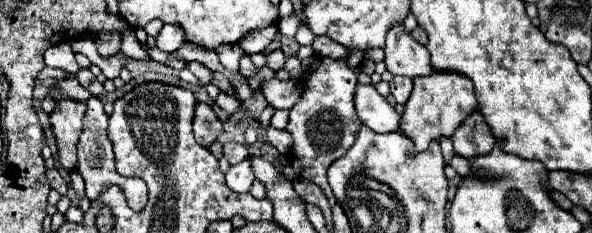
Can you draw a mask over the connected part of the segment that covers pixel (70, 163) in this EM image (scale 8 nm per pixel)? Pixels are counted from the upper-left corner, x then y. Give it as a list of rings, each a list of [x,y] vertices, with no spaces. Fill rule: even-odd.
[[[59,99],[55,111],[49,117],[51,129],[59,145],[59,163],[69,173],[77,169],[75,145],[79,143],[79,129],[83,129],[83,113],[85,113],[85,103]]]

